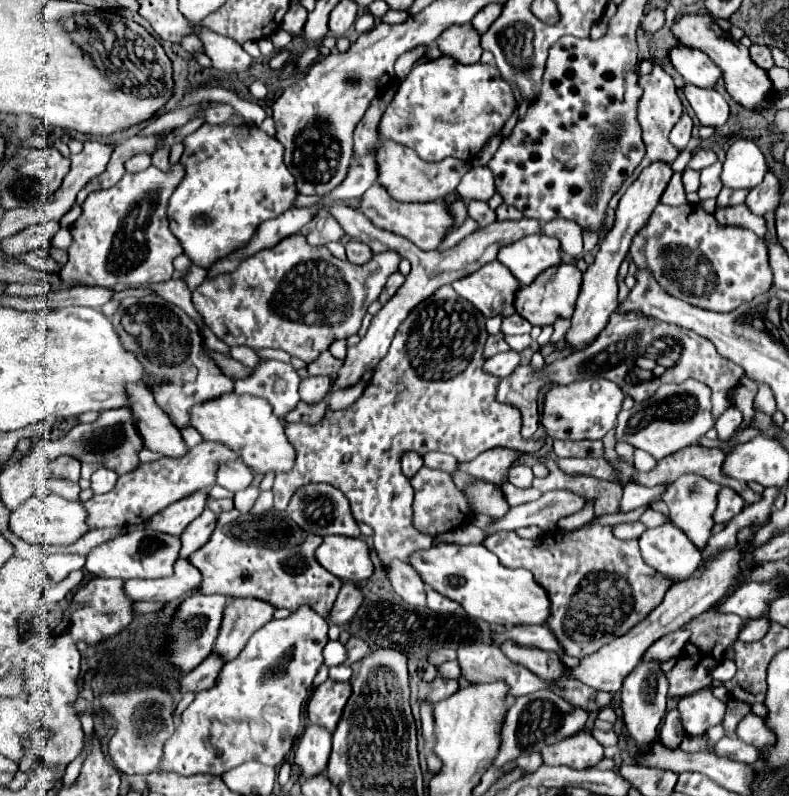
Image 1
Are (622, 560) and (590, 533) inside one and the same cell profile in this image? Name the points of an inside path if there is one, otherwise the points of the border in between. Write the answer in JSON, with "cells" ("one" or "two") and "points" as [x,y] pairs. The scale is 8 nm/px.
{"cells":"one","points":[[604,550]]}

